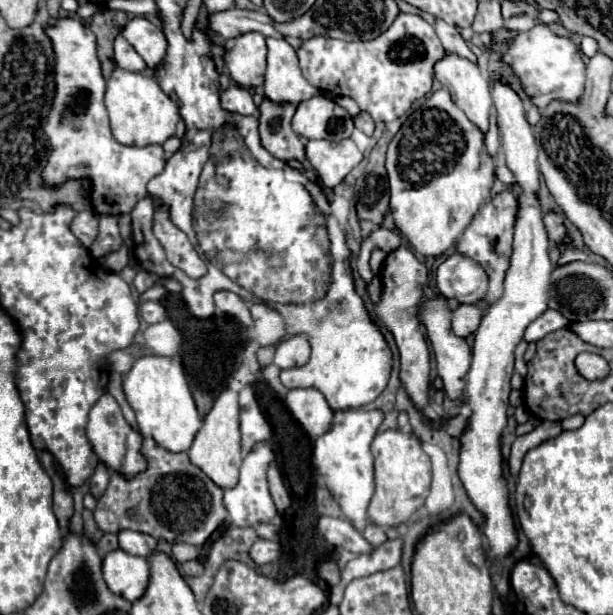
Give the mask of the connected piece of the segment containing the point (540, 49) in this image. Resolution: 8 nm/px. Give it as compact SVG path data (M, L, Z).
M538 23L526 33L518 33L506 45L502 61L520 77L526 95L538 109L544 109L552 101L568 101L572 105L580 101L586 81L586 65L582 55L568 37L556 35L546 23Z

